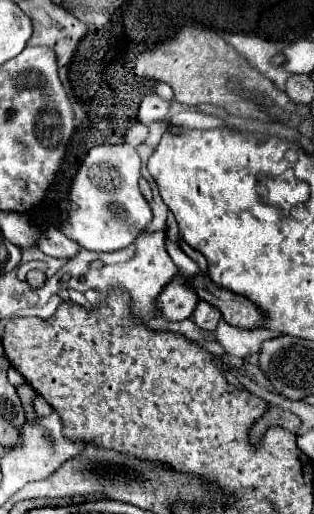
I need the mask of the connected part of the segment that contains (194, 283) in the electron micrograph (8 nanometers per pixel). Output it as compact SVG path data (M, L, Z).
M180 236L178 244L199 266L199 274L189 278L189 286L195 290L199 300L215 306L221 312L223 320L229 322L231 326L261 326L263 316L261 316L261 310L257 306L253 306L253 302L213 284L207 275L208 263L205 257L186 244Z

